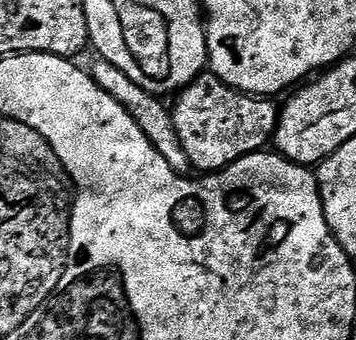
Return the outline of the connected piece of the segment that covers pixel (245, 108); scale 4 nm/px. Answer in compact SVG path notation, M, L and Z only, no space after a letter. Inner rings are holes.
M204 72L199 77L180 90L177 99L173 102L171 115L173 124L177 128L177 136L181 136L181 148L185 148L185 154L189 156L191 166L199 169L199 172L214 172L223 170L226 166L233 165L250 154L260 153L263 146L272 141L277 128L280 107L274 106L272 99L267 96L252 96L244 94L241 90L235 90L226 86L218 76L210 72Z

